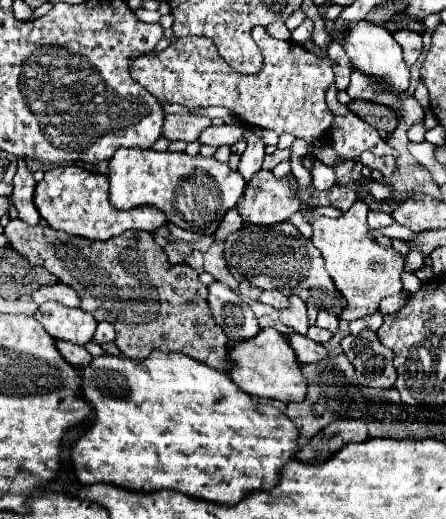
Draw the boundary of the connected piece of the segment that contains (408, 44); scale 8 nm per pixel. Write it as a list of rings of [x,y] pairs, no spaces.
[[[400,29],[394,33],[394,39],[400,43],[402,51],[404,51],[404,61],[408,67],[412,67],[416,63],[416,59],[420,57],[422,51],[422,39],[420,33],[410,31],[410,29]]]

